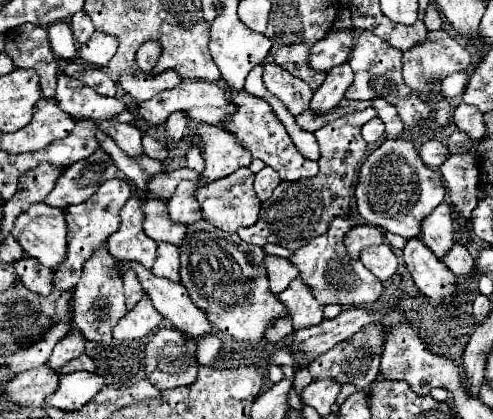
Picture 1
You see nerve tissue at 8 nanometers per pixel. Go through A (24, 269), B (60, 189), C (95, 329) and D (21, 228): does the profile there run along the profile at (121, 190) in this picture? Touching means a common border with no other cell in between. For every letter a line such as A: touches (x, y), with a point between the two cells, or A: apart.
A: touches (52, 278)
B: touches (91, 195)
C: touches (84, 264)
D: touches (66, 238)

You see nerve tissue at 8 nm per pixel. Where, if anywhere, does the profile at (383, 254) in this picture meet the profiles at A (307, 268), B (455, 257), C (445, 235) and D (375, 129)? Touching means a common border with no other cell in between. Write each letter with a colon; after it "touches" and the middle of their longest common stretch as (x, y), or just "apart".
A: touches (370, 271)
B: apart
C: apart
D: apart

